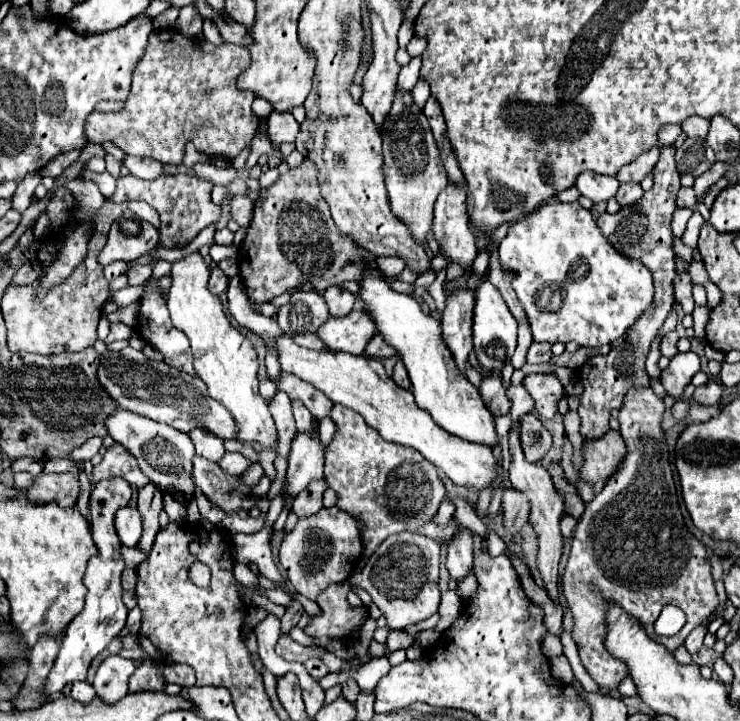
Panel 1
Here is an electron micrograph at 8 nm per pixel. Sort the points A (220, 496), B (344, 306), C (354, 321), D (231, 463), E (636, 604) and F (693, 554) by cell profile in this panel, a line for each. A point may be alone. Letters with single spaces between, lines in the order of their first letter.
A
B
C
D
E F

